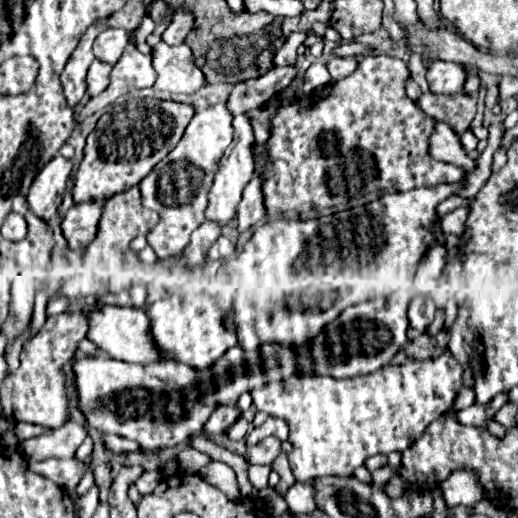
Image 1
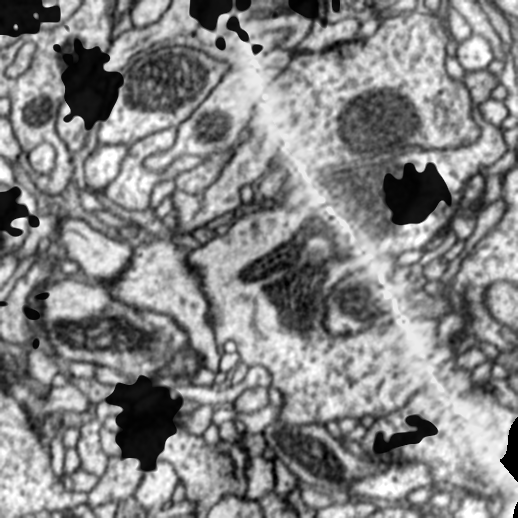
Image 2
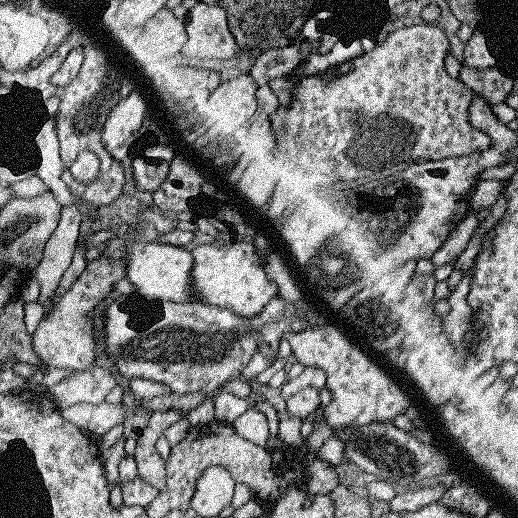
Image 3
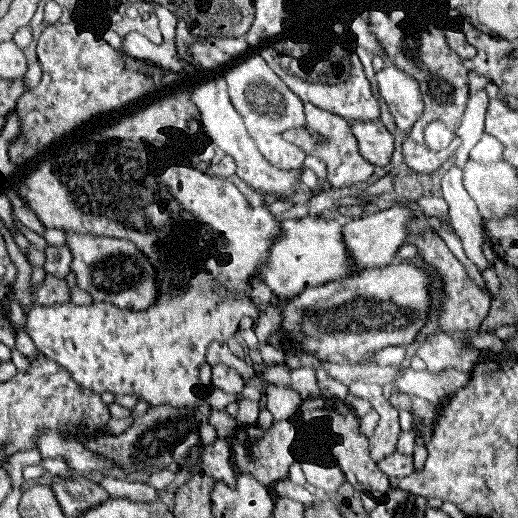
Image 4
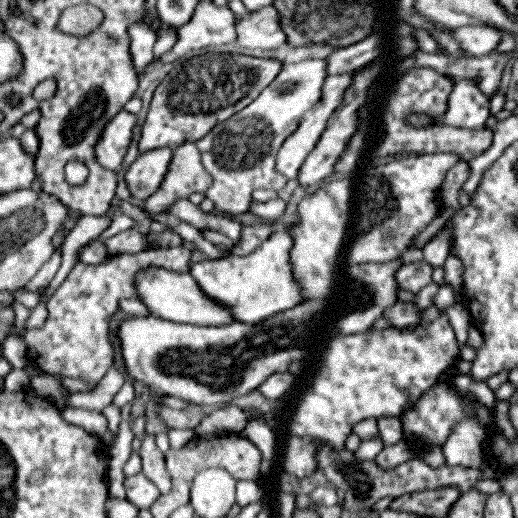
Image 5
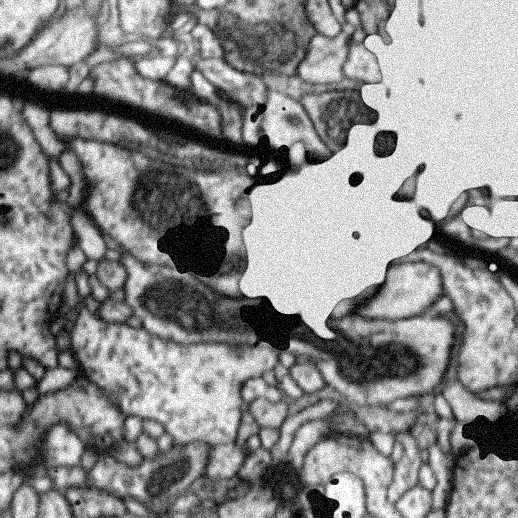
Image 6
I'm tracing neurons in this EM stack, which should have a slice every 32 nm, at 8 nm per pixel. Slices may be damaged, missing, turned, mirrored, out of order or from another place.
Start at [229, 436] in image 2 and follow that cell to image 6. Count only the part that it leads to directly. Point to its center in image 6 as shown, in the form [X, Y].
[268, 437]

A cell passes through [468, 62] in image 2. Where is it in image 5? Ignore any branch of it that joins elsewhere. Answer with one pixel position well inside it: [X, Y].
[475, 41]

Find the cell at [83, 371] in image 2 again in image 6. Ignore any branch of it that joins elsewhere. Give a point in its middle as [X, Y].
[407, 405]

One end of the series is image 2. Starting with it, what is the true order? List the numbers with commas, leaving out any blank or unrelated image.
2, 4, 3, 1, 6, 5

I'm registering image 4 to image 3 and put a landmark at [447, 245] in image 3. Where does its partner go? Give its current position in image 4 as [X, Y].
[33, 213]

